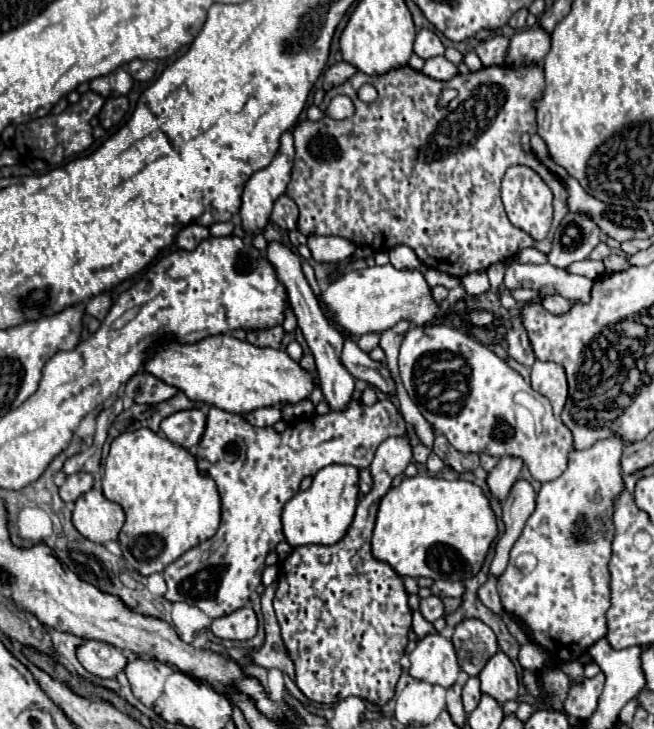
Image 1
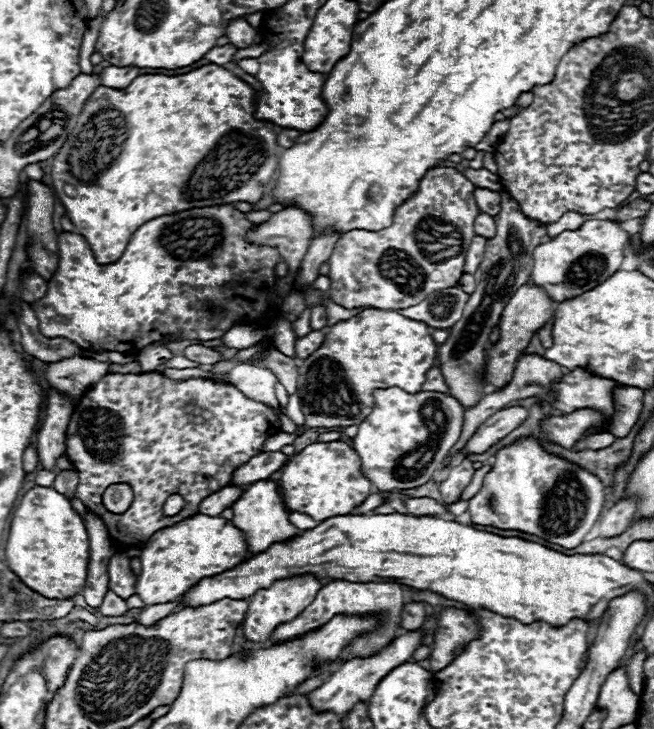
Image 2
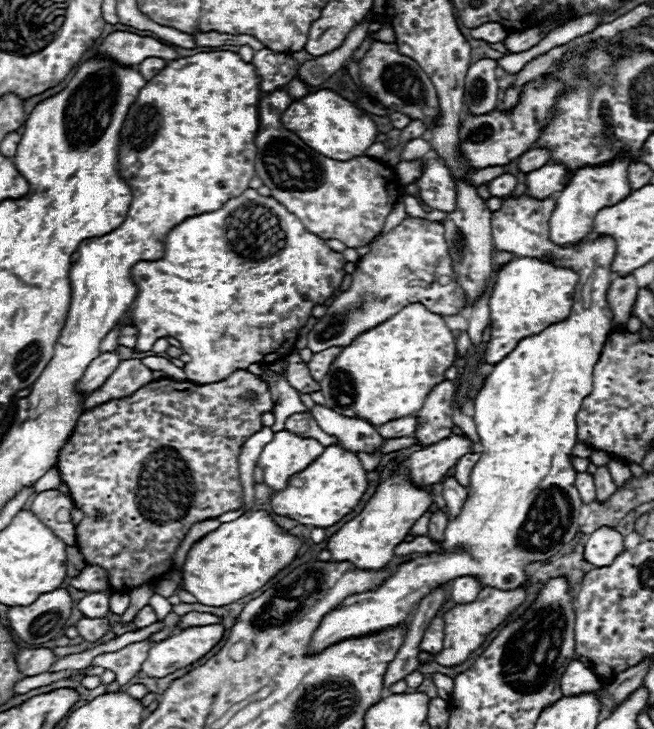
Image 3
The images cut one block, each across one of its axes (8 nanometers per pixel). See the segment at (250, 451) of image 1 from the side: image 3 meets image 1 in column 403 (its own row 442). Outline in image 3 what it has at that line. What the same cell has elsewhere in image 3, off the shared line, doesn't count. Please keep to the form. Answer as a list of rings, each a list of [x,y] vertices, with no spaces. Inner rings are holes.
[[[444,380],[436,390],[432,390],[432,394],[428,394],[416,420],[414,438],[418,440],[418,446],[432,446],[452,434],[452,398],[454,382],[450,380]]]

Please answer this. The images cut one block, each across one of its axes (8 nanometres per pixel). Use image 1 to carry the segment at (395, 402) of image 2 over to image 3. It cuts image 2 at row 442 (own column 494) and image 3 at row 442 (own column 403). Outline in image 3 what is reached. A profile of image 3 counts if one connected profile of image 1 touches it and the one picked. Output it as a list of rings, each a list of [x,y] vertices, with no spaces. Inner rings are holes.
[[[314,404],[310,412],[318,422],[318,426],[326,434],[338,436],[340,446],[350,452],[374,452],[374,446],[384,442],[384,438],[380,438],[380,434],[376,432],[376,428],[364,420],[336,414],[334,410],[328,410],[326,406],[320,404]]]

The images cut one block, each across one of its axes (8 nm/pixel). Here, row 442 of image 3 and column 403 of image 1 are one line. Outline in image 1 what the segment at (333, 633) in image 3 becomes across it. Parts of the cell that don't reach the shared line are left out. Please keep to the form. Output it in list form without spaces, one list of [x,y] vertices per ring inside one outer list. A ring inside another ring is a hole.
[[[414,476],[402,480],[400,486],[386,492],[380,502],[376,528],[372,536],[372,554],[388,562],[400,576],[432,578],[464,582],[476,576],[484,564],[490,544],[498,536],[498,524],[488,496],[468,480],[446,480],[436,476]]]

